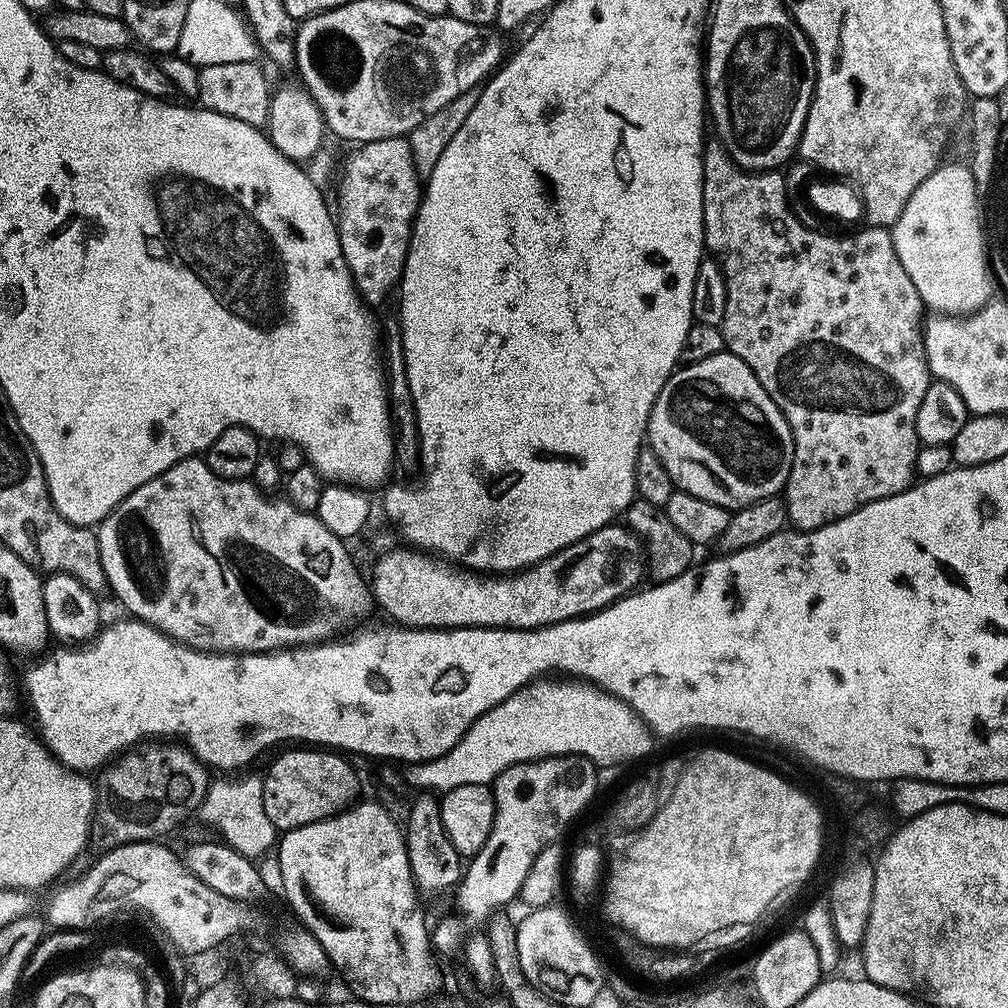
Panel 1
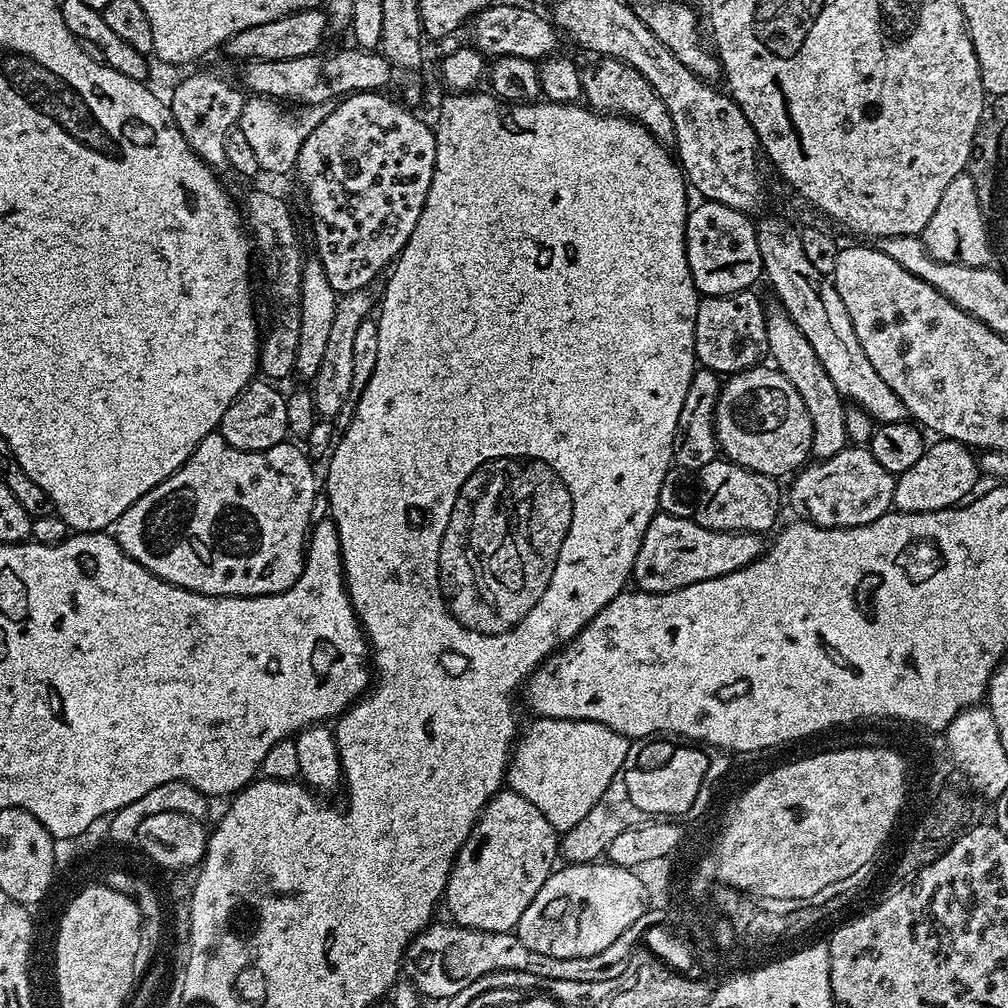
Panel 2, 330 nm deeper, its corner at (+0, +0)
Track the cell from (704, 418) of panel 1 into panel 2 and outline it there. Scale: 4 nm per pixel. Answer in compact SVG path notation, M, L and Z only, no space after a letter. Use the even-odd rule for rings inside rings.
M764 367L748 368L723 381L716 403L716 442L725 460L763 476L787 477L812 451L810 414L788 379L775 367Z

